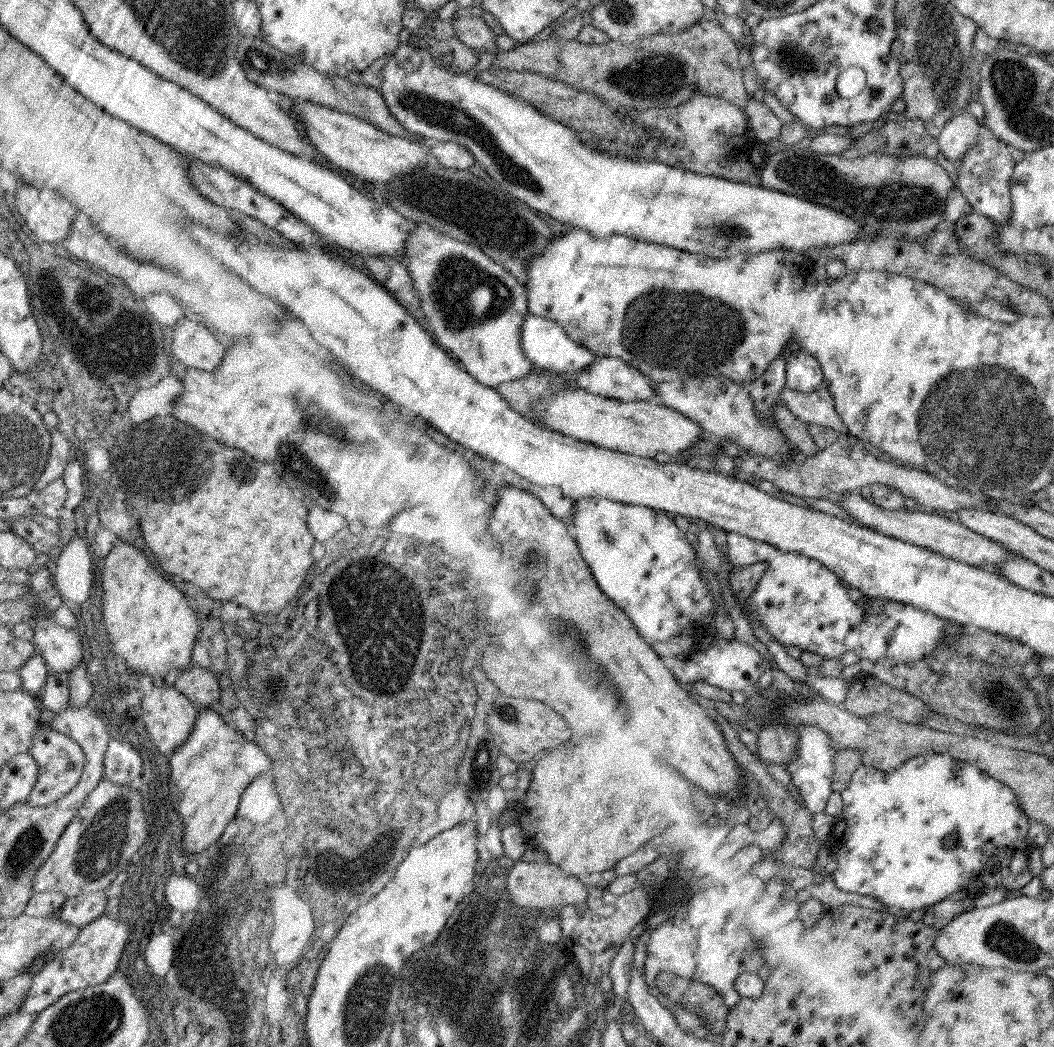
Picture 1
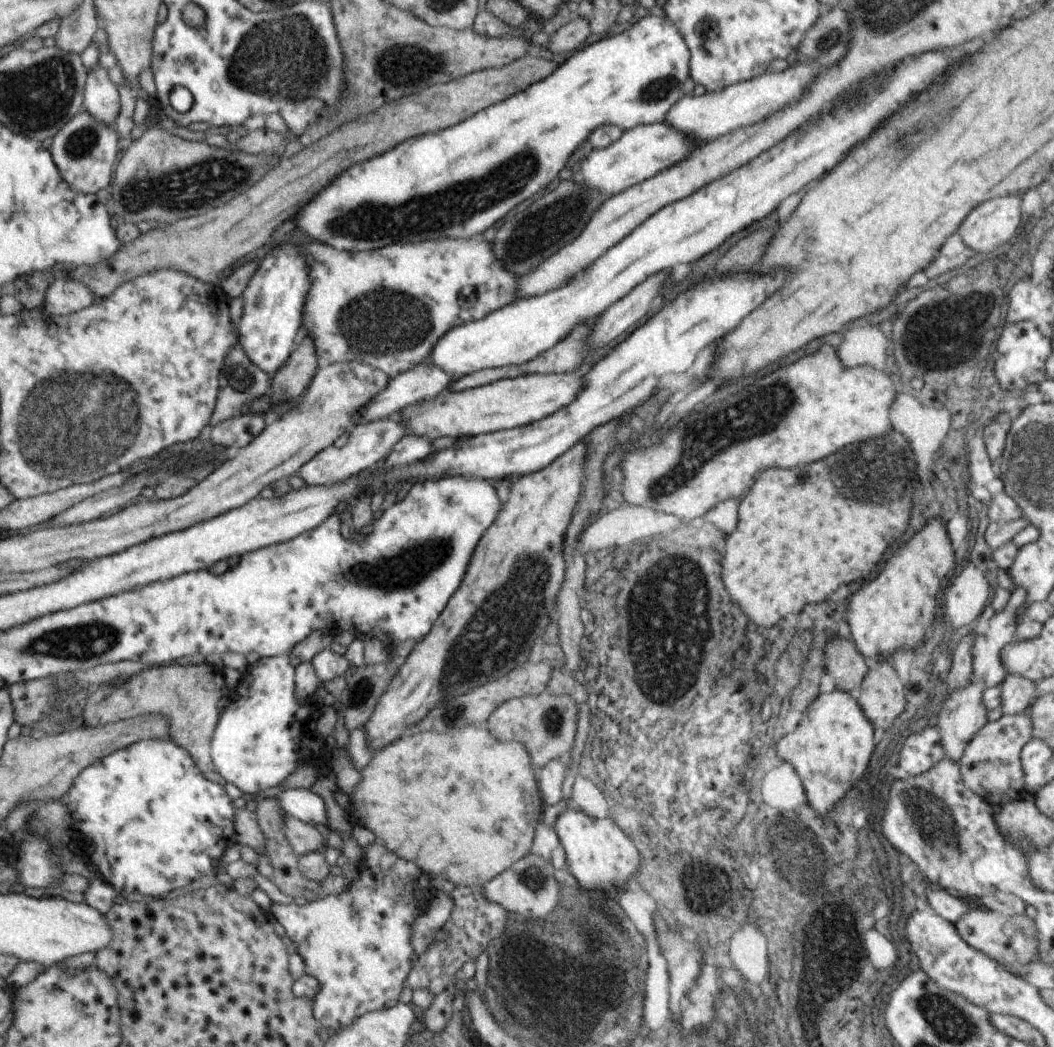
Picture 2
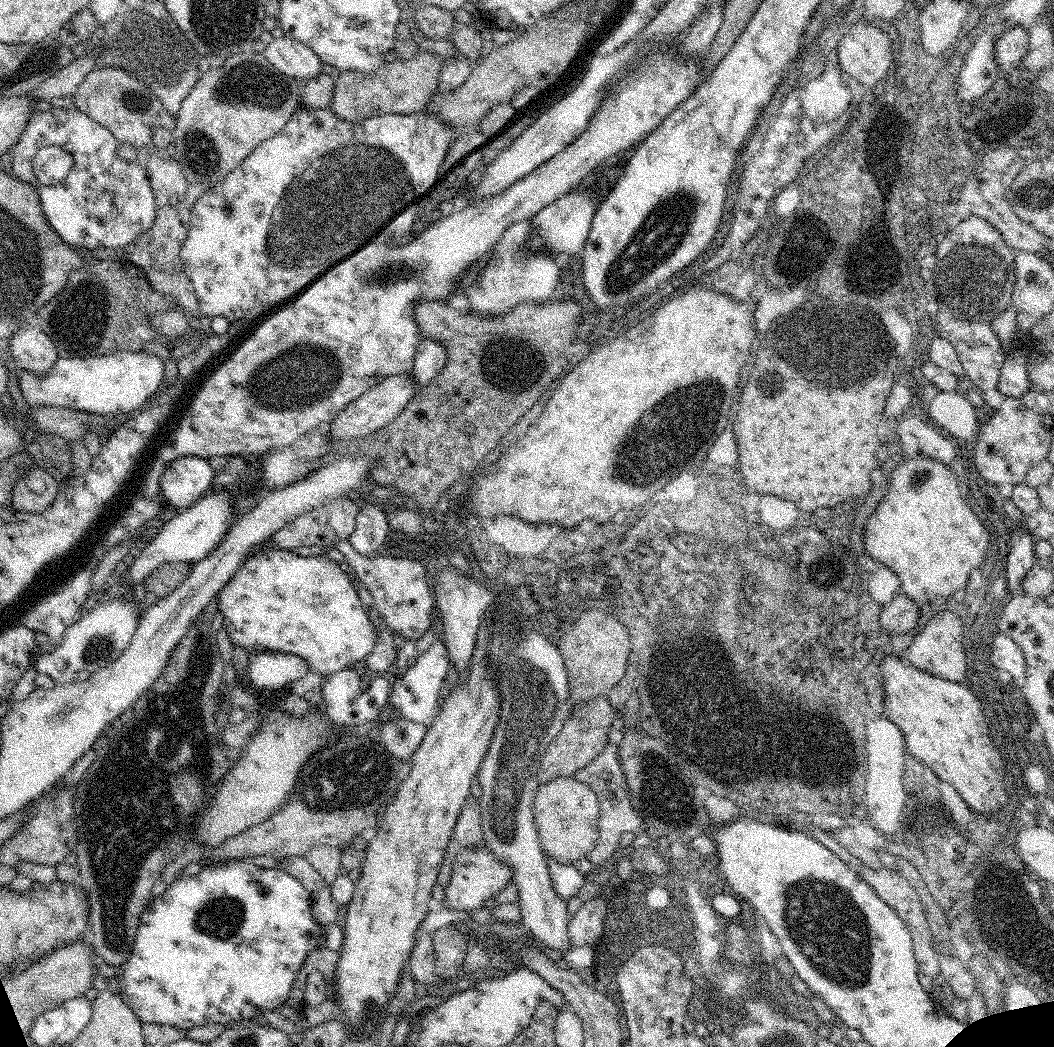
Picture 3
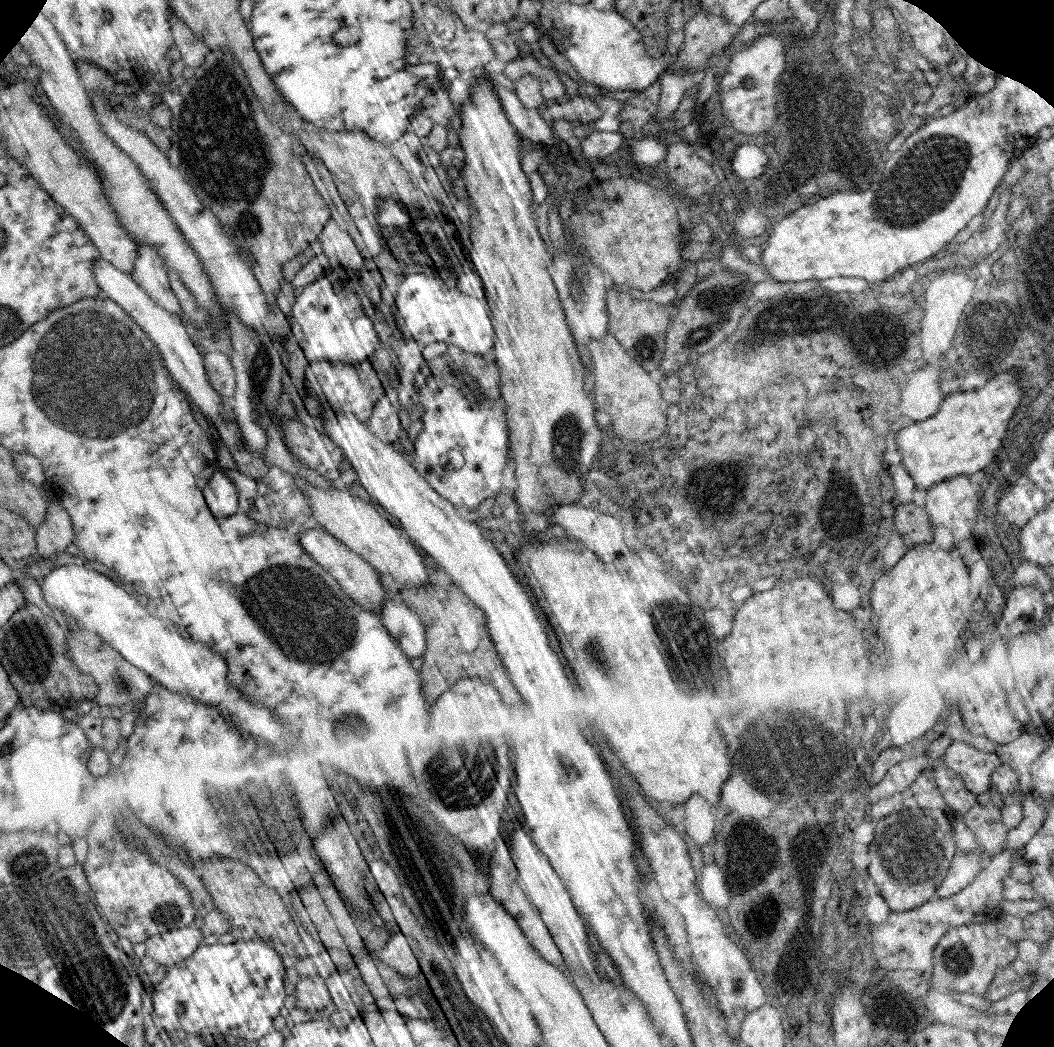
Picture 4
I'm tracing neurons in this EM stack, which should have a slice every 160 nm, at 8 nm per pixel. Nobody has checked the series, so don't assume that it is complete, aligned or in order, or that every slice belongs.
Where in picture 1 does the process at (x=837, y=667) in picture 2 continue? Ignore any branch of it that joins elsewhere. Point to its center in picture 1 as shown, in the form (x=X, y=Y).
(x=199, y=686)

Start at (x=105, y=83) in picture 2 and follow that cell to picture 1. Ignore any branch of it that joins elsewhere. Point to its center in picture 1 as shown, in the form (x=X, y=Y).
(x=958, y=136)

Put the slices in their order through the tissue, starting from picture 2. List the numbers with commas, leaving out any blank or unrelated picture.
2, 1, 4, 3

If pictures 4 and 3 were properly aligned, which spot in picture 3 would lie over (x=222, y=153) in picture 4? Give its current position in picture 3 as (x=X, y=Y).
(x=131, y=808)

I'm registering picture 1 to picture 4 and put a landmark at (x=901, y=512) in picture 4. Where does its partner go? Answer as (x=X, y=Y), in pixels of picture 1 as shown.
(x=213, y=713)

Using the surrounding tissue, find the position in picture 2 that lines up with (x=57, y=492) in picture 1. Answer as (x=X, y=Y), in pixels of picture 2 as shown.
(x=989, y=500)

